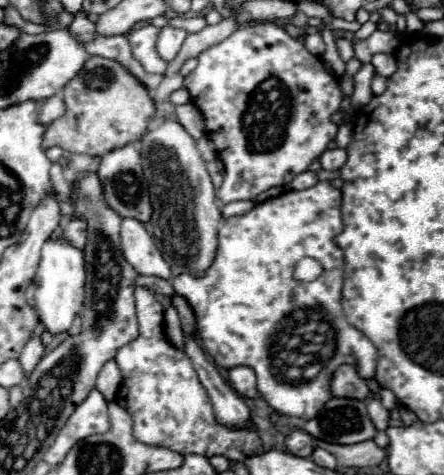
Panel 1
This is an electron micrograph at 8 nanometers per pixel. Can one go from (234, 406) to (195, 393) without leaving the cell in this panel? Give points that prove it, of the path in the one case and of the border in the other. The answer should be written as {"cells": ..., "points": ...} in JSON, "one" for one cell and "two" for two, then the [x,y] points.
{"cells":"two","points":[[183,349],[183,352],[191,360],[191,364],[201,384],[205,387],[211,399],[217,420],[221,424],[234,427],[243,427],[251,422]]}

